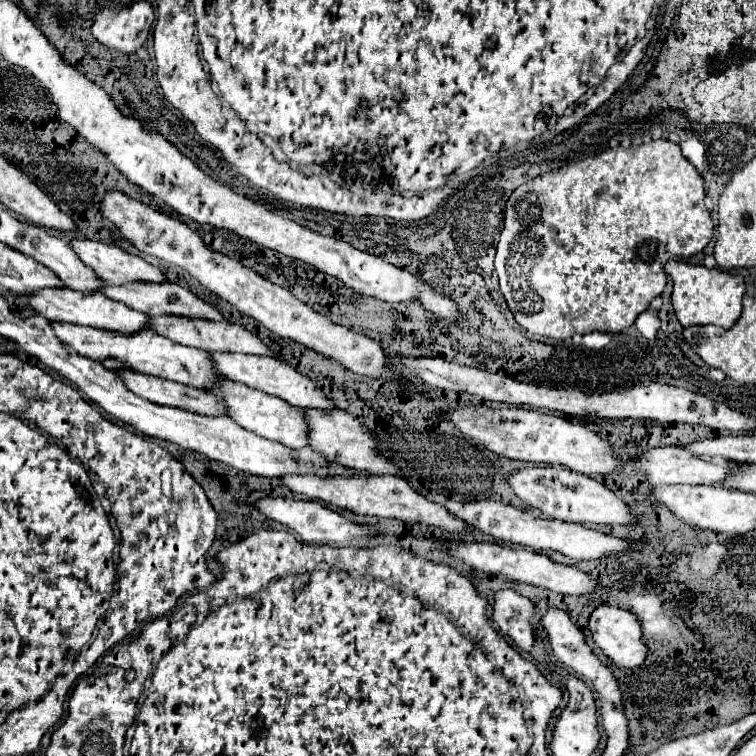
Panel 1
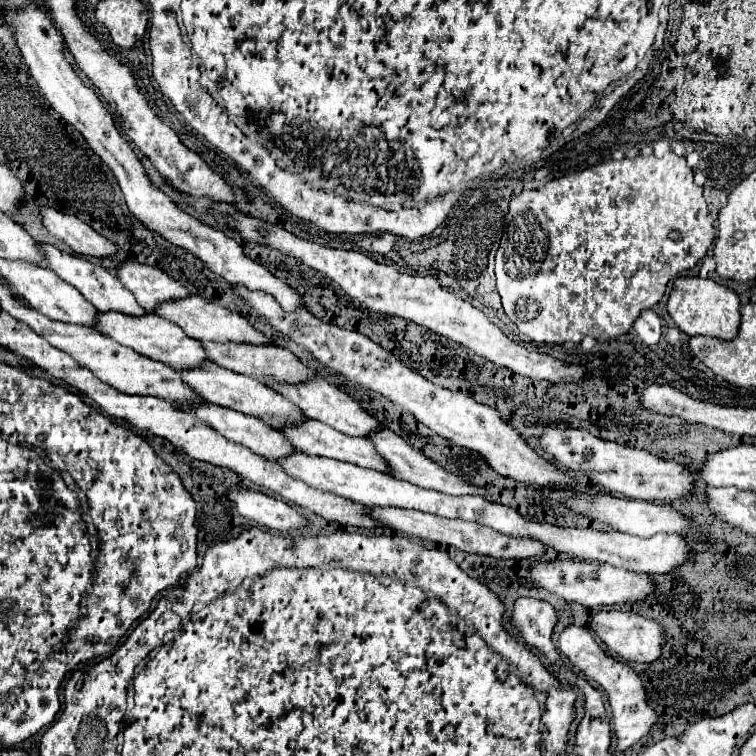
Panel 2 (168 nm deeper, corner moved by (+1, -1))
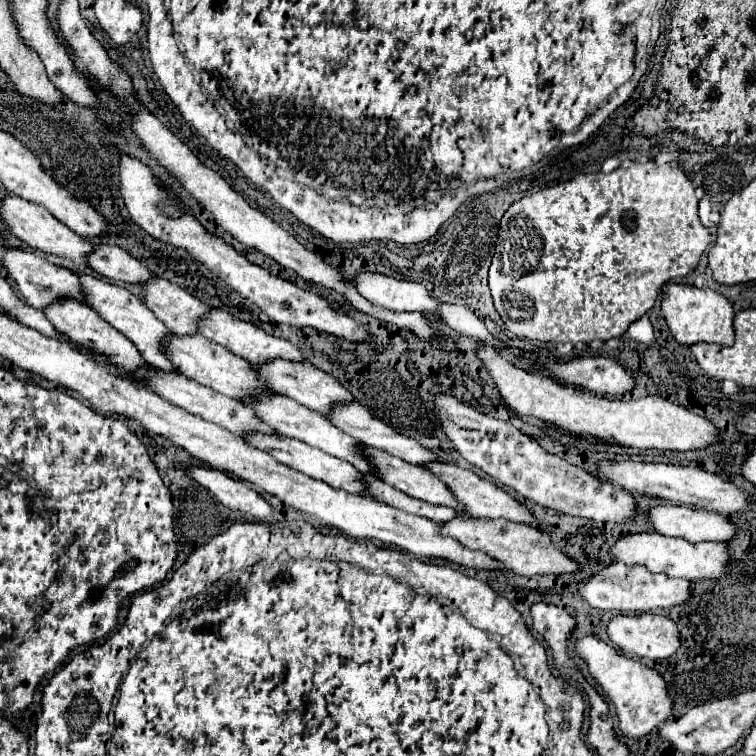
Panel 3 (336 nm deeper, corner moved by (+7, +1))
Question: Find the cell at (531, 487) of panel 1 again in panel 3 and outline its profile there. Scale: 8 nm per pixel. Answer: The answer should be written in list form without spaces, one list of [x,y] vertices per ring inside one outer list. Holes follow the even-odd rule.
[[[656,506],[650,510],[650,522],[654,524],[656,532],[666,536],[682,536],[688,542],[730,542],[738,534],[738,526],[726,520],[722,514],[690,506]]]

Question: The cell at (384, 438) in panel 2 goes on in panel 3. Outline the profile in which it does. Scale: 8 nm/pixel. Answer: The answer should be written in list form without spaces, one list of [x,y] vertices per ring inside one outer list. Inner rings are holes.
[[[430,464],[428,466],[440,480],[444,480],[444,484],[454,492],[454,496],[458,498],[458,502],[462,502],[466,506],[466,510],[470,512],[470,516],[474,518],[504,518],[504,520],[510,520],[510,522],[516,522],[516,524],[526,524],[526,526],[532,526],[532,528],[538,528],[538,520],[518,502],[514,500],[506,490],[498,488],[494,482],[478,476],[476,472],[472,470],[464,470],[464,468],[458,468],[456,464]]]

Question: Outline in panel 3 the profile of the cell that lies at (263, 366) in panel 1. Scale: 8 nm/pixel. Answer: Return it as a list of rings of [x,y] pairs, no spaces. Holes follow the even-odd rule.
[[[358,402],[336,404],[336,406],[332,408],[328,420],[330,420],[336,428],[340,428],[342,432],[354,436],[356,440],[362,440],[364,444],[368,444],[368,446],[372,446],[372,448],[378,448],[378,450],[384,450],[384,452],[388,452],[388,454],[392,454],[392,456],[396,456],[396,458],[408,460],[408,462],[414,464],[414,466],[428,466],[428,464],[432,464],[432,462],[442,462],[436,454],[432,454],[428,448],[420,446],[416,440],[398,434],[396,430],[392,430],[390,426],[386,426],[384,422],[380,422],[378,418],[374,418],[374,416],[372,416],[364,406],[360,406]]]

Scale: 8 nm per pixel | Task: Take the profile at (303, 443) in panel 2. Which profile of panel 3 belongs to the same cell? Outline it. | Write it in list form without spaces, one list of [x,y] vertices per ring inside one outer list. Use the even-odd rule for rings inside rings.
[[[372,446],[364,448],[366,454],[370,456],[372,464],[378,468],[382,480],[400,492],[404,492],[410,498],[424,500],[434,506],[450,506],[458,512],[458,518],[470,518],[466,508],[458,504],[456,496],[446,488],[438,476],[434,476],[428,468],[422,466],[412,466],[396,456],[390,456],[388,452],[376,450]]]

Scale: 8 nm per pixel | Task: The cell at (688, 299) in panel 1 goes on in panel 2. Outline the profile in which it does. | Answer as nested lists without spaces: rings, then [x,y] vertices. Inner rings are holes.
[[[680,276],[674,280],[672,292],[668,296],[668,314],[676,326],[688,334],[708,334],[722,340],[732,340],[738,334],[740,326],[740,298],[732,288],[726,288],[710,278],[700,276]]]

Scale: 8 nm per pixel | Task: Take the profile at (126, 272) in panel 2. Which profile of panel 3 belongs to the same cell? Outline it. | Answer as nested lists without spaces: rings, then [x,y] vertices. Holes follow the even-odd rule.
[[[152,278],[142,292],[148,308],[158,320],[174,330],[174,334],[198,334],[198,322],[210,310],[210,306],[202,304],[198,298],[164,278]]]

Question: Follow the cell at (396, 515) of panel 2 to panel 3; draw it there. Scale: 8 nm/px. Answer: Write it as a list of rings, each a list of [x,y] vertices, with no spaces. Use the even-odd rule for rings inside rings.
[[[452,518],[450,522],[446,522],[442,526],[442,534],[444,536],[452,536],[456,538],[462,546],[470,548],[470,550],[482,550],[488,556],[496,558],[498,562],[502,562],[506,568],[510,568],[516,574],[522,576],[562,576],[562,574],[572,574],[578,572],[580,566],[574,558],[566,556],[562,552],[562,548],[558,548],[548,534],[534,530],[534,528],[526,528],[524,524],[512,524],[508,520],[488,520],[488,518],[470,518],[470,520],[458,520]]]

